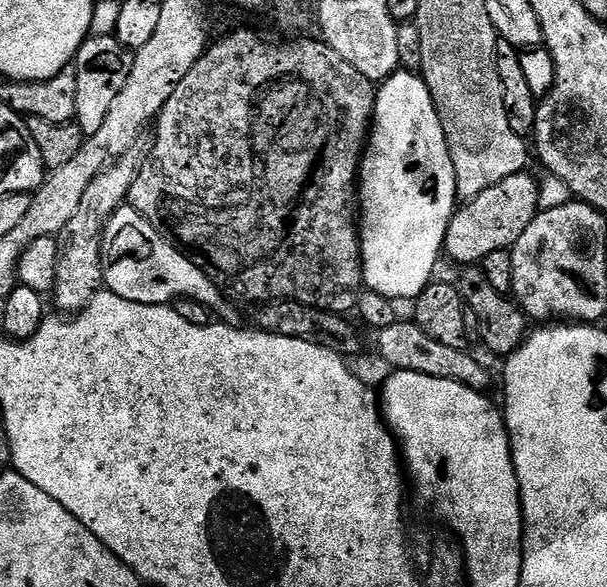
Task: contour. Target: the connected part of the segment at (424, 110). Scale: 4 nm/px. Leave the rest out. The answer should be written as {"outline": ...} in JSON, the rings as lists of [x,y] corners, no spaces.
{"outline":[[[398,71],[392,74],[386,81],[378,86],[375,94],[375,116],[369,130],[369,140],[365,146],[362,162],[359,166],[357,178],[357,209],[361,214],[361,244],[363,247],[363,283],[368,290],[377,295],[390,298],[395,303],[401,301],[410,302],[421,295],[425,287],[432,284],[436,276],[435,264],[439,261],[439,253],[444,252],[447,244],[447,228],[457,208],[457,190],[455,188],[455,172],[453,171],[453,159],[449,155],[447,136],[443,130],[441,119],[437,115],[437,107],[433,103],[433,95],[429,87],[424,83],[418,72]]]}

